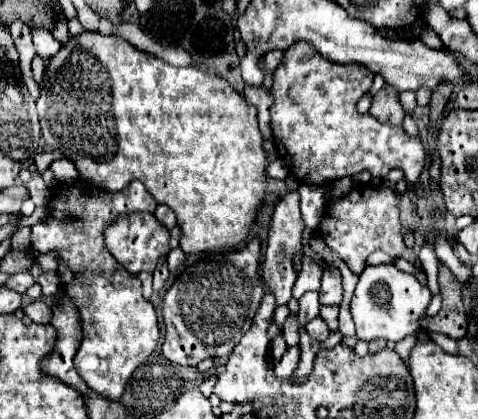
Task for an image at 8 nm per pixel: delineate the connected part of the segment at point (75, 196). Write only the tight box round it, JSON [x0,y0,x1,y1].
[32,180,158,400]

